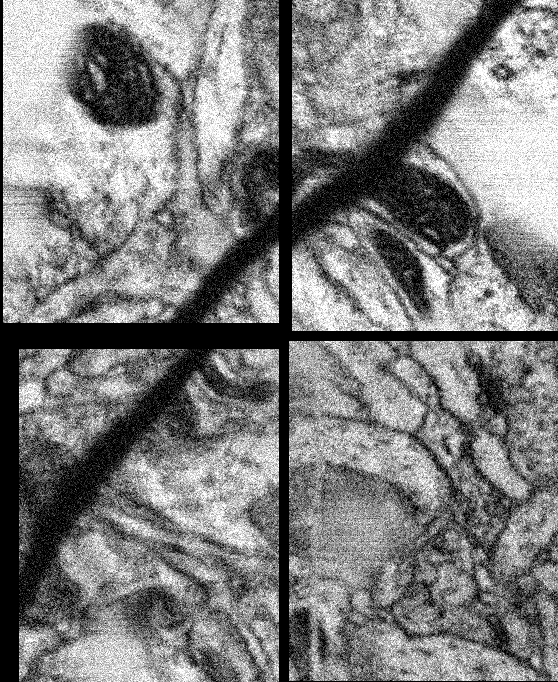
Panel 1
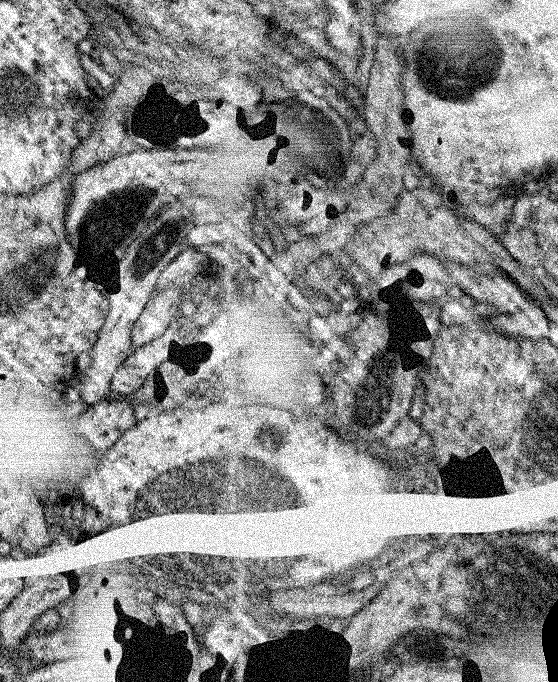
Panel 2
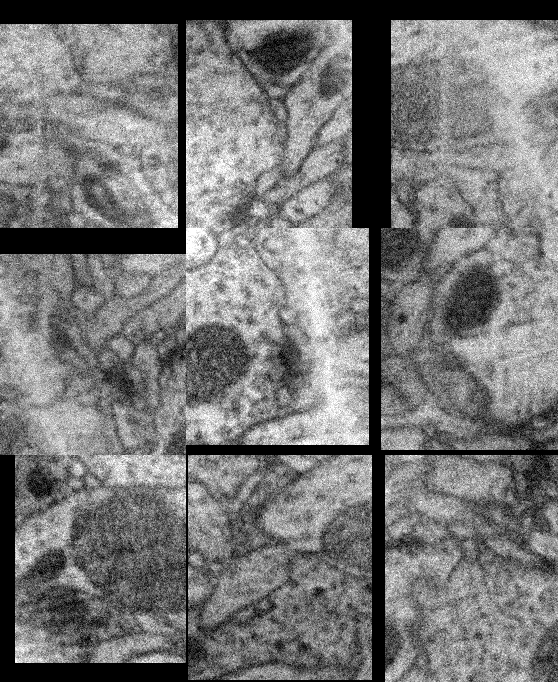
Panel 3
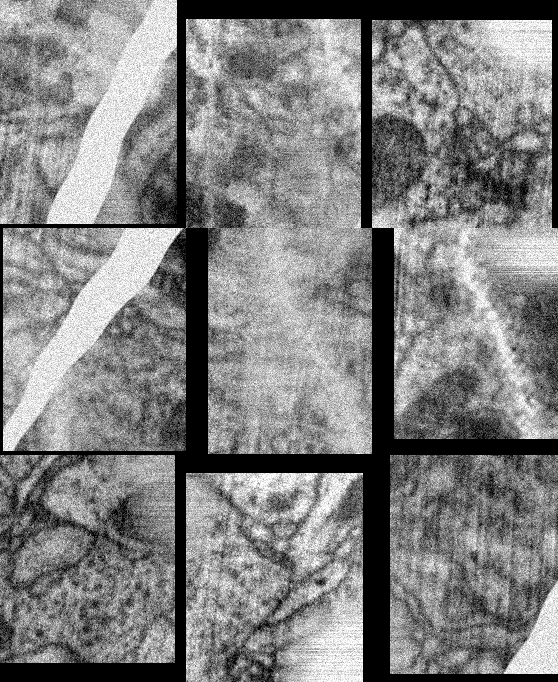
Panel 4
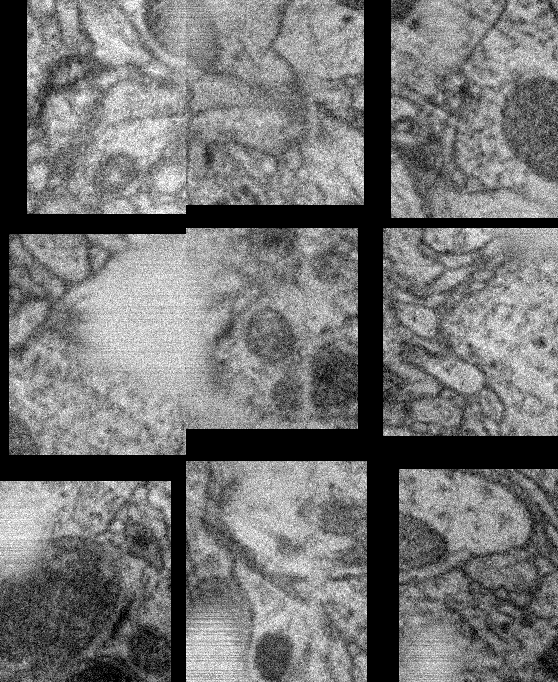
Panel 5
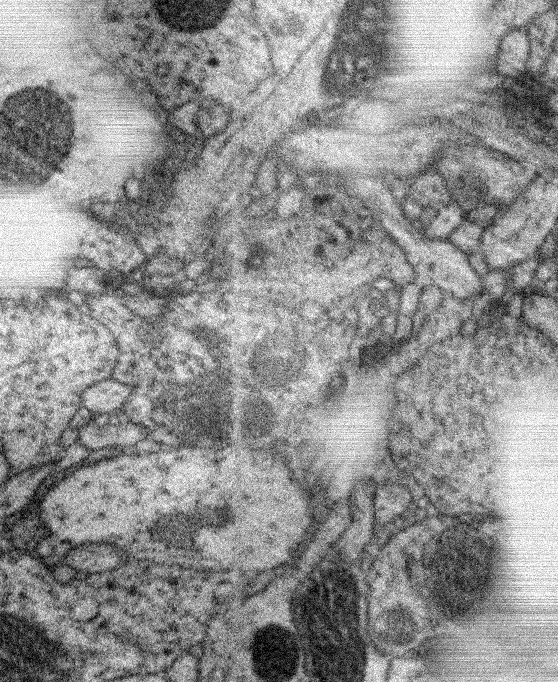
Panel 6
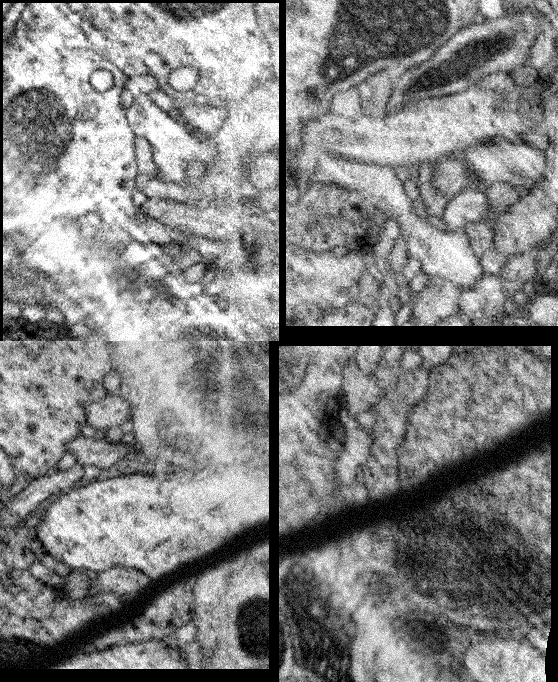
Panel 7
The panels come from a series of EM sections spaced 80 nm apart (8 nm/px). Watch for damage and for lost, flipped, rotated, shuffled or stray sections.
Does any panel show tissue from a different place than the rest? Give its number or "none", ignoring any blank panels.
none

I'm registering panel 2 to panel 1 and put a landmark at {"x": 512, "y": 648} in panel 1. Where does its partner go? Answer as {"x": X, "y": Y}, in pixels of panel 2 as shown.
{"x": 49, "y": 660}

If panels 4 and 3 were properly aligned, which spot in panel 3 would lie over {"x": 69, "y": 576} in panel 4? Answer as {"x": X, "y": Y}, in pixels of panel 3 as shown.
{"x": 280, "y": 598}

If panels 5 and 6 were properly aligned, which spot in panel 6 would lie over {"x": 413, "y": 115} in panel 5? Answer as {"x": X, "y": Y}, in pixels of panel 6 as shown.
{"x": 162, "y": 125}

